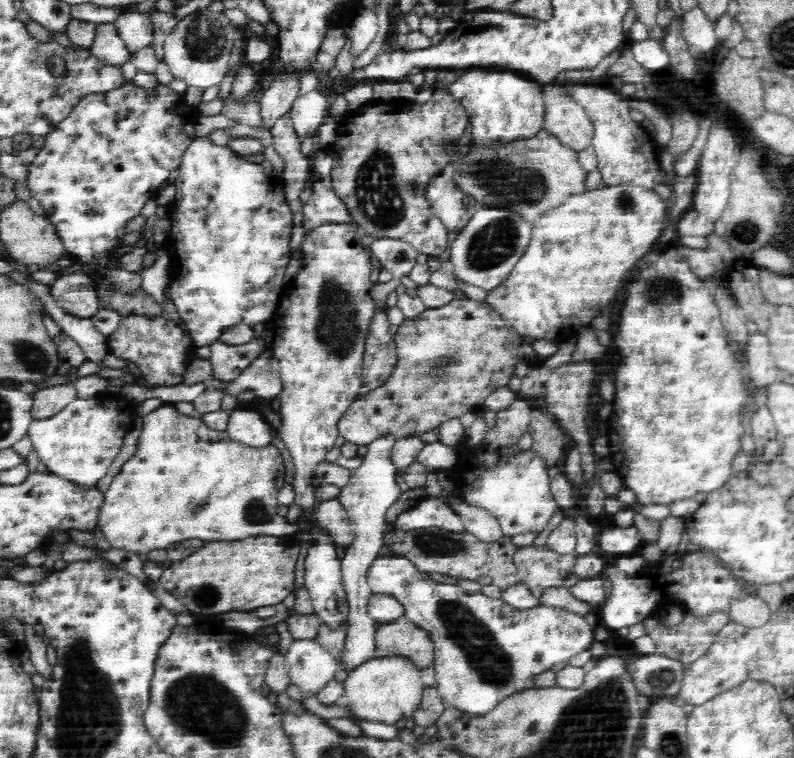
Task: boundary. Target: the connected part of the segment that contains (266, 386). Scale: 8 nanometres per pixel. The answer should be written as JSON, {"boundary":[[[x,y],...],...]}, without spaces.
{"boundary":[[[270,350],[262,352],[248,368],[238,375],[238,378],[230,381],[224,395],[237,397],[246,390],[252,390],[257,398],[270,402],[280,397],[283,392],[281,375]]]}

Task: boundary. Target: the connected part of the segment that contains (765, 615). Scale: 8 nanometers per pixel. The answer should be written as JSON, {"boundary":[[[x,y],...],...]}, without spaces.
{"boundary":[[[754,594],[740,598],[729,598],[728,608],[732,621],[748,627],[759,627],[768,622],[770,616],[769,605]]]}

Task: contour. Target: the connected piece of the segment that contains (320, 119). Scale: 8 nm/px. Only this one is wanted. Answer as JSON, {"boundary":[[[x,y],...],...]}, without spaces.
{"boundary":[[[318,90],[302,91],[294,99],[288,113],[300,140],[314,140],[318,127],[324,123],[327,110],[328,100]]]}

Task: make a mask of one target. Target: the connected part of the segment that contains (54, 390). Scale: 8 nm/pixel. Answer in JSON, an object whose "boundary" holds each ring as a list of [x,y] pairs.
{"boundary":[[[59,382],[57,385],[44,388],[35,394],[32,415],[36,420],[47,419],[74,400],[77,400],[74,383]]]}

